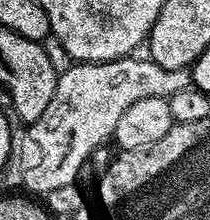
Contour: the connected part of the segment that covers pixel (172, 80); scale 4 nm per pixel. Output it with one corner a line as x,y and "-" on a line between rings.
149,57
135,58
110,59
106,63
106,70
111,70
107,75
111,83
123,83
127,79
127,71
135,71
135,83
123,83
120,87
114,87
111,83
87,83
87,79
93,78
97,71
94,63
76,62
64,75
62,72
61,77
56,78
53,101
49,101
45,113
41,113
37,121
26,124
27,132
23,140
17,143
19,175
24,185
32,191
28,191
32,196
46,197
53,189
75,183
87,163
86,159
106,139
108,142
114,136
121,113
125,113
133,101
141,101
144,97
168,100
171,95
192,86
191,73
186,67
165,69

